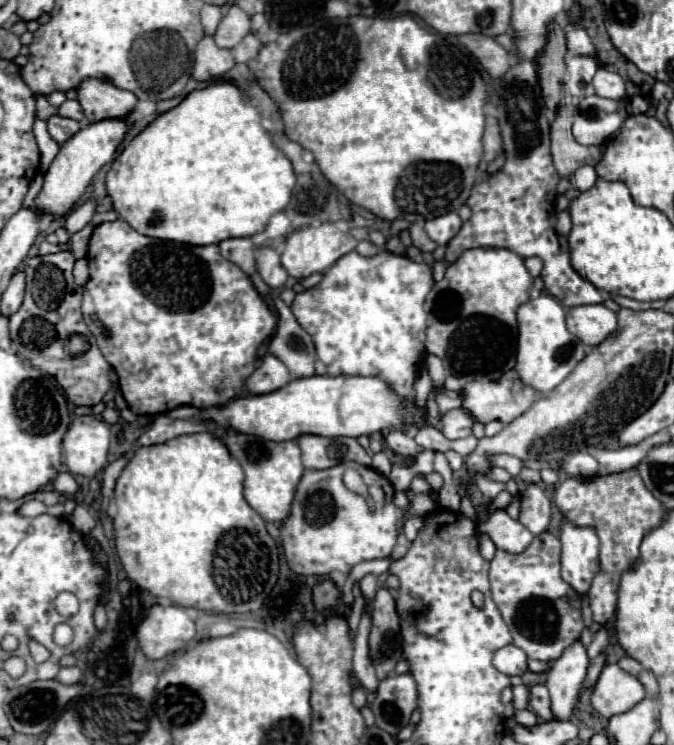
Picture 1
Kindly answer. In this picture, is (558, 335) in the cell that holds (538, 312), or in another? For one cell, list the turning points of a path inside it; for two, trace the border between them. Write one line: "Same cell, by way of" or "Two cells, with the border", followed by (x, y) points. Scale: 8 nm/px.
Same cell, by way of (550, 327), (559, 331)

